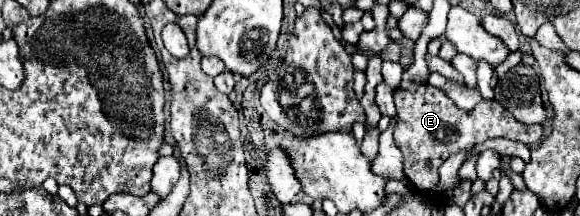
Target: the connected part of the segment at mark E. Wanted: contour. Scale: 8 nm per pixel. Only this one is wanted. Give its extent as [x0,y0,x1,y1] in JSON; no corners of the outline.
[393,84,543,192]

